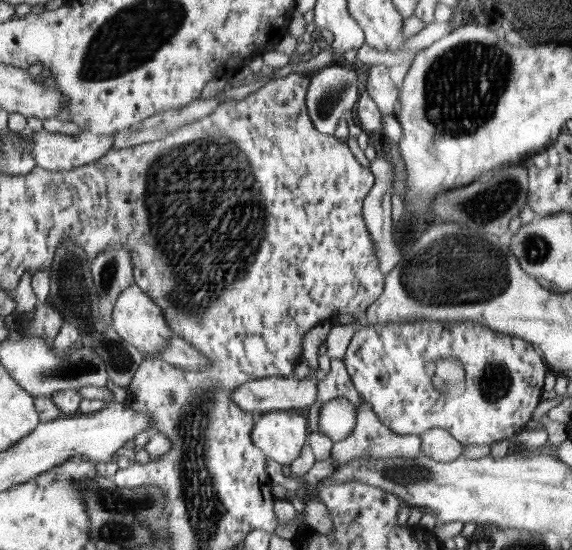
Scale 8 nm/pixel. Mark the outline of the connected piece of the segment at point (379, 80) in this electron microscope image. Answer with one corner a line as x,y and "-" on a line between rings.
384,64
371,65
366,83
368,95
376,102
382,116
395,113
394,103
399,97
399,90
390,79
388,71
388,67

